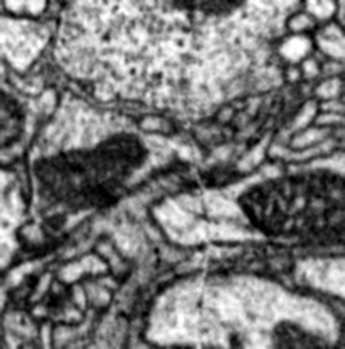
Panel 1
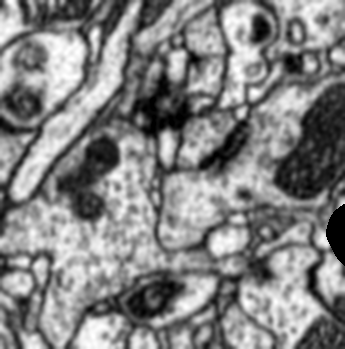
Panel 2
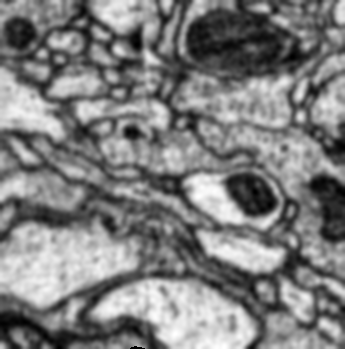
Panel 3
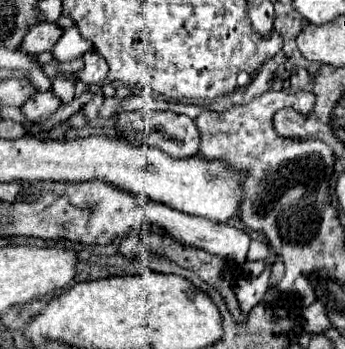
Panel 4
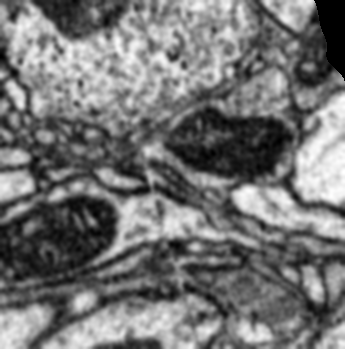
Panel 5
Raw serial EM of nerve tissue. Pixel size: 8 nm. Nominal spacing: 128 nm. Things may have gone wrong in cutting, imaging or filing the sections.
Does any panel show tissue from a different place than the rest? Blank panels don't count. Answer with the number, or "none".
2

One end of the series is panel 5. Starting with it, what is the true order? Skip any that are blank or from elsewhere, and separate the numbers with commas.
5, 1, 4, 3

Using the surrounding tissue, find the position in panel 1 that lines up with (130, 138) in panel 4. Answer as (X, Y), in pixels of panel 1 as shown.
(210, 156)

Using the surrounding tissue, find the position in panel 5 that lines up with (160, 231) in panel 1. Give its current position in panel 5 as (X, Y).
(209, 231)

